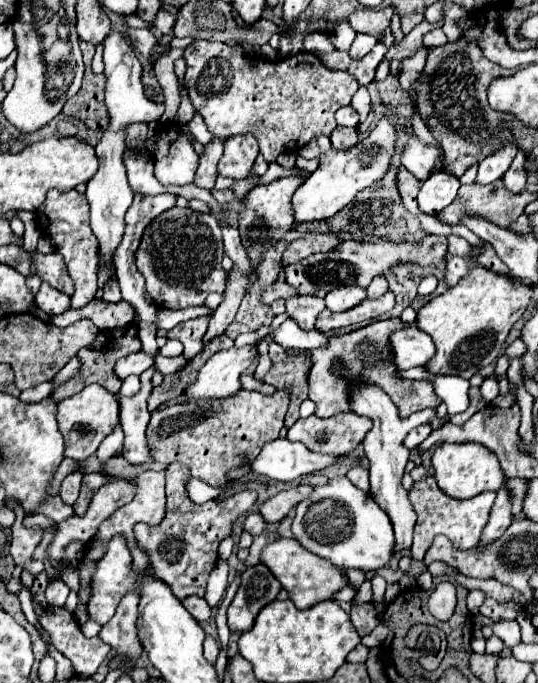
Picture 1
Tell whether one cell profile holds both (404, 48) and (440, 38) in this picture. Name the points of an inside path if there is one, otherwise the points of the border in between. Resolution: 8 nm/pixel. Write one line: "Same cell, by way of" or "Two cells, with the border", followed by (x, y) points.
Two cells, with the border (423, 45), (422, 38), (424, 37), (424, 34), (427, 34), (428, 32), (430, 32), (430, 30), (441, 28)

